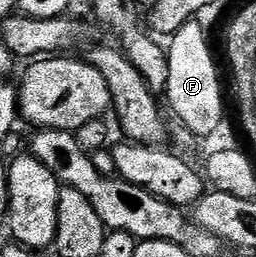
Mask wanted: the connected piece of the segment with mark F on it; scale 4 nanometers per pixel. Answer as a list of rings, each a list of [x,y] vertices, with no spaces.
[[[191,19],[170,37],[167,46],[169,80],[165,97],[176,116],[197,136],[209,136],[221,126],[225,116],[223,90],[207,34],[198,19]]]

